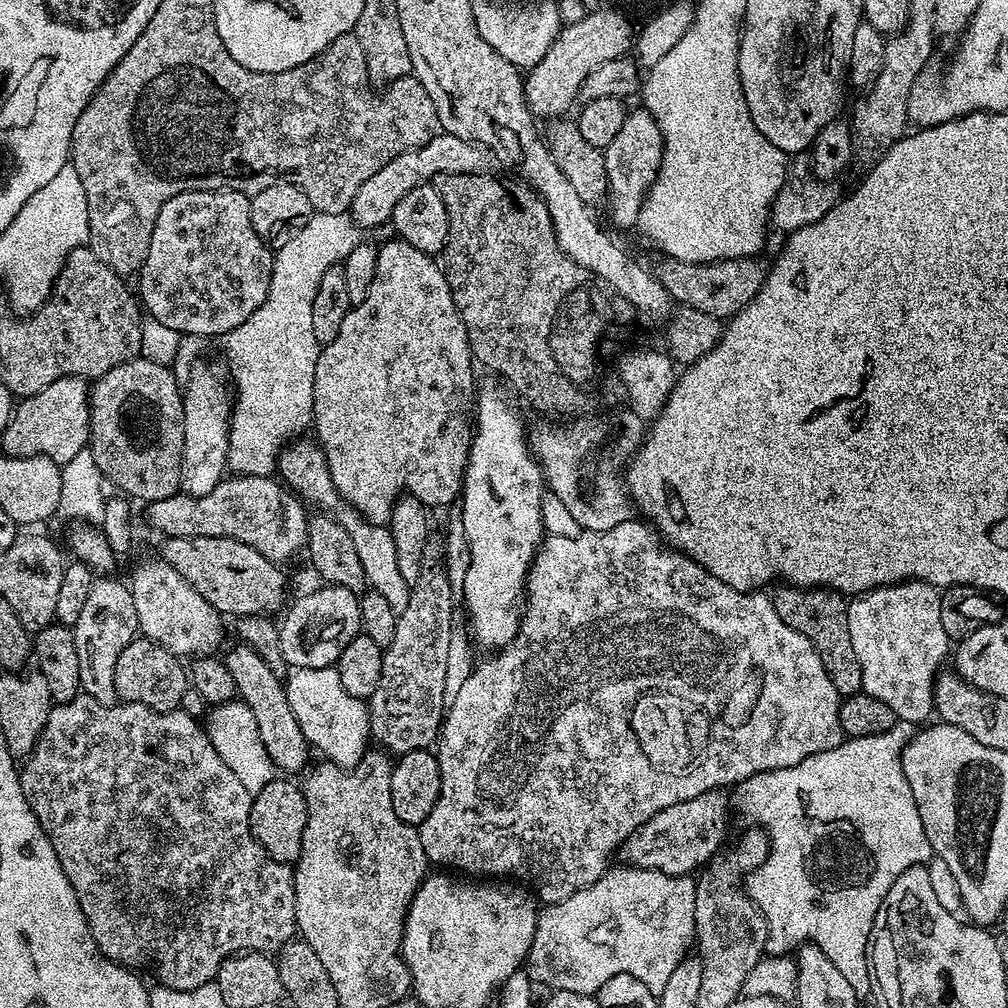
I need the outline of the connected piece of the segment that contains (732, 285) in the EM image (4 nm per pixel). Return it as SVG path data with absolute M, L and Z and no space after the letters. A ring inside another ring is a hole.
M660 258L654 267L654 275L662 286L672 295L677 305L702 310L714 319L724 322L737 316L752 301L754 294L762 290L766 275L766 264L763 259L721 260L718 264L687 264L667 258Z

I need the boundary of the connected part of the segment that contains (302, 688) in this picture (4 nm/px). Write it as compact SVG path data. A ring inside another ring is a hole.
M335 667L299 668L290 673L290 678L285 681L287 697L309 745L322 752L331 764L349 770L356 768L364 760L370 746L367 703L347 693Z

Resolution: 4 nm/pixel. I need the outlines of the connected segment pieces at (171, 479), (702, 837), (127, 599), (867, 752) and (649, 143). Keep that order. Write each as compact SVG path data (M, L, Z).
M143 358L127 360L118 366L114 366L114 370L110 370L106 374L95 377L94 383L90 388L89 410L89 434L91 436L90 447L94 454L94 460L98 462L98 468L109 481L112 480L117 484L119 491L130 497L133 501L144 500L143 502L151 502L153 500L161 500L162 498L170 498L177 495L181 491L180 475L182 474L182 450L184 449L184 393L182 391L181 381L176 379L176 373L167 364L159 364L158 362L148 361Z
M723 791L707 792L693 800L679 800L674 806L666 806L654 814L637 832L622 845L622 856L629 865L650 870L662 870L662 874L686 876L704 867L721 851L724 840L724 807L730 800Z
M112 578L93 579L86 607L78 614L78 622L72 628L74 642L78 646L78 670L83 695L103 704L117 703L114 672L118 656L138 636L138 610L134 610L132 589L127 583Z
M901 720L886 734L854 736L845 739L844 743L834 746L834 750L822 750L789 768L774 768L766 772L759 772L740 781L734 788L734 792L736 792L734 808L736 804L737 810L749 820L748 824L763 830L768 838L768 856L746 880L748 897L756 903L758 910L766 918L767 951L774 956L786 956L795 953L797 949L807 943L815 944L822 950L822 954L826 954L826 958L830 958L830 962L834 962L834 966L838 966L838 971L846 978L846 982L850 982L850 986L854 986L854 992L858 998L864 998L864 995L869 995L872 992L872 973L870 971L872 927L890 886L894 886L894 882L902 874L906 874L906 870L927 865L934 855L930 842L926 838L926 830L922 826L922 818L918 818L918 806L914 802L910 782L906 782L904 773L904 748L910 743L913 735L913 724Z
M637 106L629 111L622 122L622 130L618 130L618 138L610 142L610 146L602 149L608 175L608 191L606 205L612 220L620 228L628 228L640 219L640 211L652 183L656 180L656 171L660 168L664 153L662 130L658 130L658 122L648 113L647 108Z

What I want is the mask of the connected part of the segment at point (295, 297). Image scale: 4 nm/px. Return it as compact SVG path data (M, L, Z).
M316 212L290 242L275 249L272 258L272 277L266 302L242 322L233 332L223 337L224 352L228 355L231 383L234 385L232 421L228 431L227 471L237 476L272 476L277 471L280 453L293 438L299 437L304 427L312 424L314 406L314 370L322 345L314 338L314 294L318 282L330 266L339 264L362 243L362 232L348 214Z

